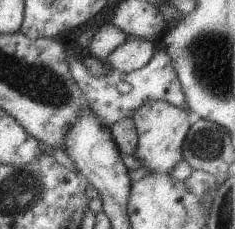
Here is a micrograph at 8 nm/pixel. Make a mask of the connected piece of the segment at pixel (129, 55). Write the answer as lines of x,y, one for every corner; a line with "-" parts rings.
128,36
122,45
114,47
106,59
106,66
121,72
131,72
144,67
152,55
154,45
151,40

